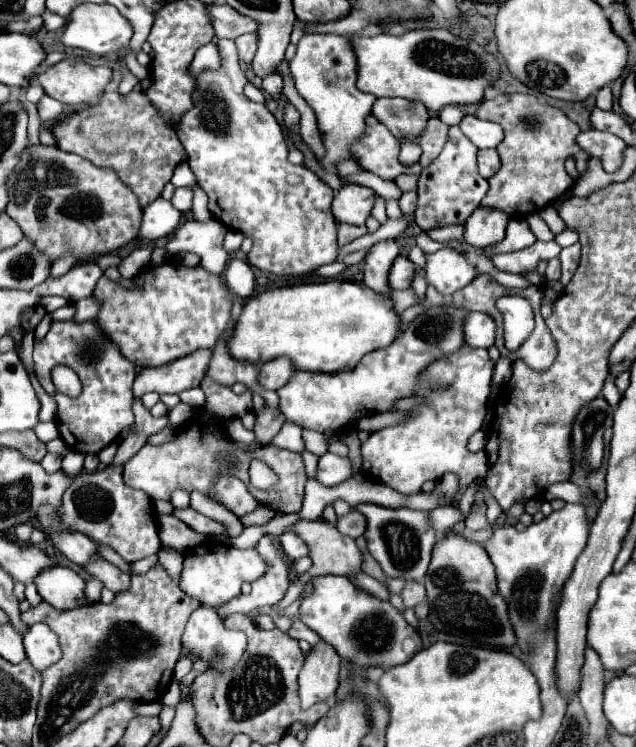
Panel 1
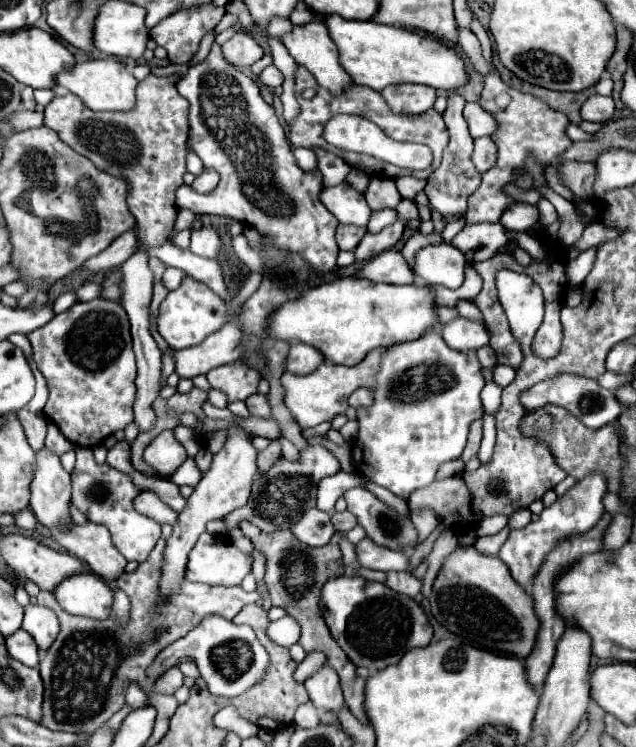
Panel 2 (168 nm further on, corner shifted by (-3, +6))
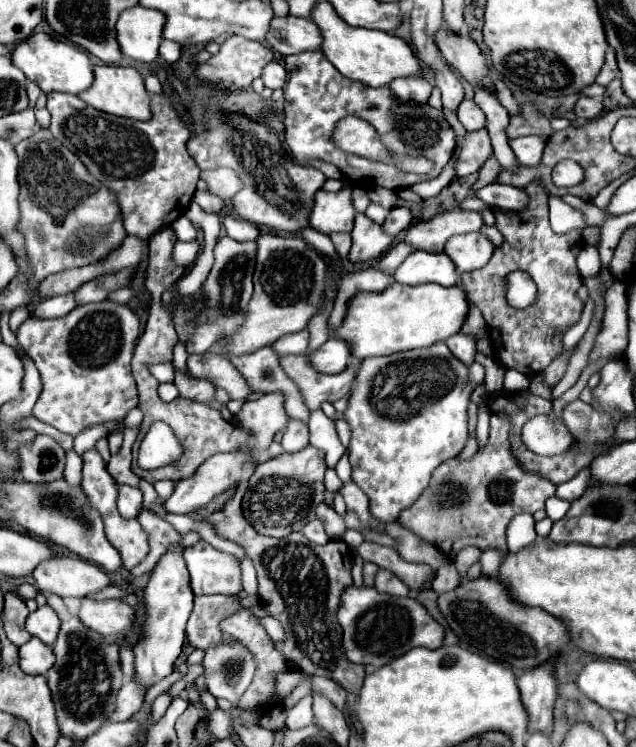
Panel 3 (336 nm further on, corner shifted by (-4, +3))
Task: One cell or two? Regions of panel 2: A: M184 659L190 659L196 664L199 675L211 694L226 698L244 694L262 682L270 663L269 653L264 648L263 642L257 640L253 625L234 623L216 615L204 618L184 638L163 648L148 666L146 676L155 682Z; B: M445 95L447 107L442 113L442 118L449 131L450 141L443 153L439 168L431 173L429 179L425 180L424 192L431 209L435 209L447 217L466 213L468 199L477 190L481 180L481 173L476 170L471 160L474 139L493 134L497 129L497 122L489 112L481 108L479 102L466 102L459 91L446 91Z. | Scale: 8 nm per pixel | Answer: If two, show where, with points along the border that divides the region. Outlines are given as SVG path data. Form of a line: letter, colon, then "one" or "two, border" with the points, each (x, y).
A: one
B: two, border (466, 102), (462, 109), (462, 116), (473, 139)

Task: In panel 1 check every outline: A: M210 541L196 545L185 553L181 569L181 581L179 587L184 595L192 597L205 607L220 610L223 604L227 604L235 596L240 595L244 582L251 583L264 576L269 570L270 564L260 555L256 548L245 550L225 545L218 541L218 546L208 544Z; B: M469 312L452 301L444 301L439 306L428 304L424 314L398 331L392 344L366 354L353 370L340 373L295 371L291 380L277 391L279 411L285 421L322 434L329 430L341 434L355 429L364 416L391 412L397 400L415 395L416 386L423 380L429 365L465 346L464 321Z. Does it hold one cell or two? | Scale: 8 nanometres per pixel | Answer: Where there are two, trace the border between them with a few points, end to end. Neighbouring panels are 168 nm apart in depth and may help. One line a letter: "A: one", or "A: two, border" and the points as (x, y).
A: one
B: one

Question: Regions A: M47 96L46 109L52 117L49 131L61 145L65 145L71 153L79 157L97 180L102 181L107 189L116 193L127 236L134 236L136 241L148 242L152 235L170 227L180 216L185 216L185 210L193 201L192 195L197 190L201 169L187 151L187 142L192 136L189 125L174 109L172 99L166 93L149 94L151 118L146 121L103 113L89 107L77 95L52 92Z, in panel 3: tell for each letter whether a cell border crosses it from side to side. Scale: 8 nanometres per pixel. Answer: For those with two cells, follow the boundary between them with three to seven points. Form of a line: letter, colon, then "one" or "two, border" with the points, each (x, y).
A: one

